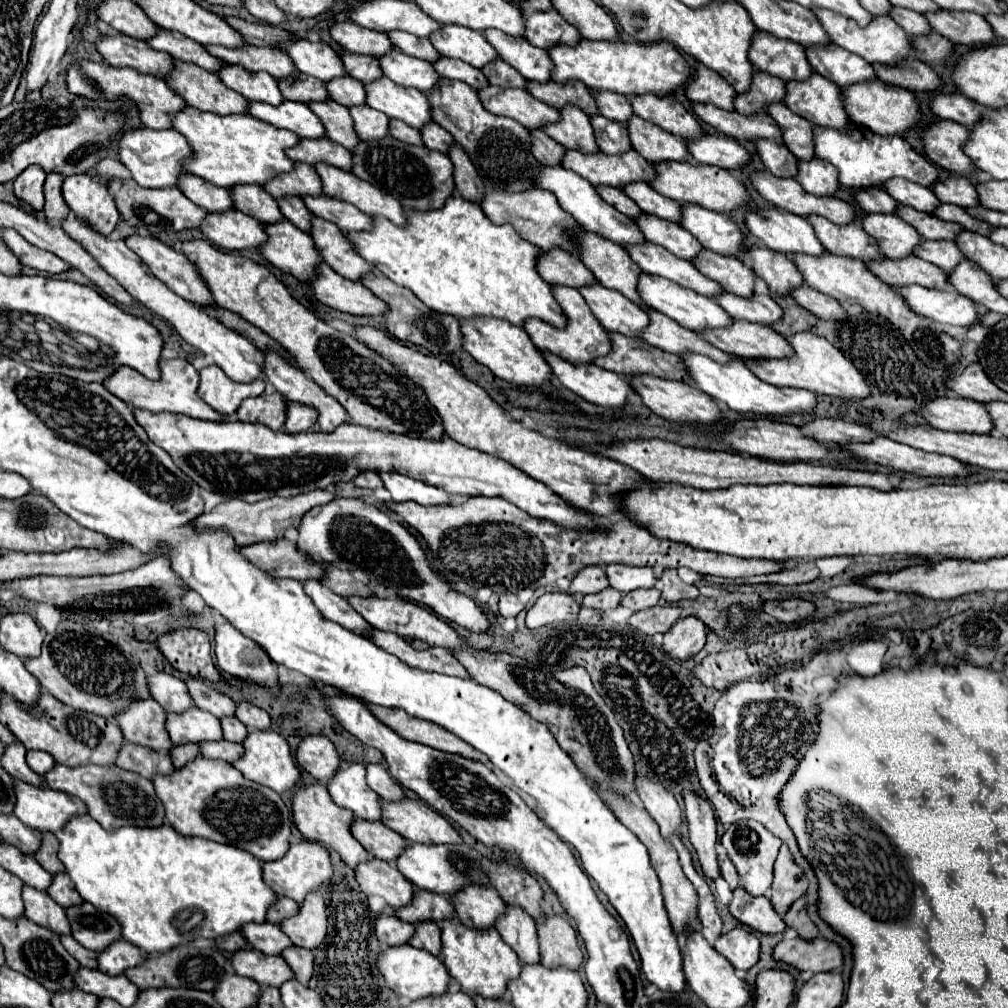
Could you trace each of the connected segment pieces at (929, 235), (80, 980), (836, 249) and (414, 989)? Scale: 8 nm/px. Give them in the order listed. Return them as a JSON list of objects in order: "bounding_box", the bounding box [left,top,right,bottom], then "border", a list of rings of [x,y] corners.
[{"bounding_box":[897,205,963,241],"border":[[[901,205],[897,209],[897,215],[903,221],[907,221],[909,225],[913,225],[925,239],[933,239],[933,241],[941,241],[941,239],[955,241],[955,237],[963,231],[963,227],[957,223],[941,221],[935,215],[925,215],[925,213],[913,211],[911,207],[905,207],[905,205]]]},{"bounding_box":[75,967,139,1007],"border":[[[81,967],[77,971],[75,983],[77,983],[79,989],[83,989],[87,993],[93,993],[101,999],[111,997],[125,1007],[131,1007],[137,1001],[137,995],[139,995],[139,987],[135,983],[131,983],[125,975],[109,977],[101,971],[87,969],[87,967]]]},{"bounding_box":[807,215,885,263],"border":[[[811,215],[807,221],[813,225],[817,239],[825,245],[829,253],[861,259],[865,263],[869,261],[883,261],[885,255],[881,255],[881,247],[877,239],[873,239],[859,223],[849,225],[833,225],[825,217]]]},{"bounding_box":[377,945,451,999],"border":[[[403,945],[403,947],[391,947],[387,949],[379,959],[377,959],[377,967],[383,973],[387,985],[401,997],[407,999],[425,999],[425,997],[437,997],[449,991],[449,981],[451,975],[445,969],[443,961],[435,955],[431,955],[429,951],[421,951],[415,949],[411,945]]]}]

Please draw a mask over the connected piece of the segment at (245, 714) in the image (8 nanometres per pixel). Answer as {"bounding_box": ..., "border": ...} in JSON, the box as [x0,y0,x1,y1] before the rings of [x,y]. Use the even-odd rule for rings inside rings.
{"bounding_box":[235,701,271,731],"border":[[[247,701],[237,705],[235,717],[241,723],[245,723],[249,729],[259,729],[259,731],[269,731],[271,729],[271,717],[263,709],[259,709],[259,707],[255,707]]]}

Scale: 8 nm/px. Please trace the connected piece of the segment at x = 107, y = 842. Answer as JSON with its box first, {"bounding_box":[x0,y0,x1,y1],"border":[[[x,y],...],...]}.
{"bounding_box":[57,815,279,955],"border":[[[83,815],[71,819],[65,831],[57,833],[57,839],[61,843],[59,859],[65,863],[65,873],[71,877],[81,897],[99,911],[113,915],[121,925],[123,939],[149,955],[169,951],[201,937],[217,939],[241,931],[245,923],[265,923],[269,907],[279,899],[263,881],[263,861],[233,845],[219,845],[201,837],[181,837],[171,825],[155,829],[119,827],[115,831],[105,831],[95,819]]]}

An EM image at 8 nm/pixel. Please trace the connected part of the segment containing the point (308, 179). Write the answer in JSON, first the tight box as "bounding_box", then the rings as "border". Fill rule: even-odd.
{"bounding_box":[263,163,325,199],"border":[[[295,163],[293,173],[271,179],[269,183],[263,185],[263,189],[269,191],[271,195],[275,195],[277,199],[281,199],[285,195],[293,195],[293,197],[325,195],[323,183],[321,183],[315,167],[309,167],[305,163]]]}

